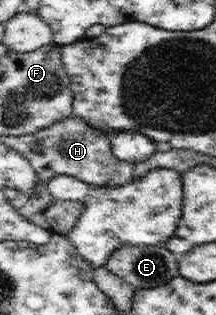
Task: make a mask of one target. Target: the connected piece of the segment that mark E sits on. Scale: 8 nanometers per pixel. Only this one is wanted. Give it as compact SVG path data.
M127 244L111 254L106 267L135 288L157 288L179 275L177 259L165 245Z

